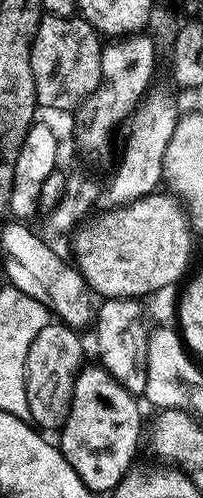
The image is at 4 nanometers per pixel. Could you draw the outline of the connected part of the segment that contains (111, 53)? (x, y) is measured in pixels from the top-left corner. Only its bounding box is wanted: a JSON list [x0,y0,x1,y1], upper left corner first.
[76,34,156,156]

